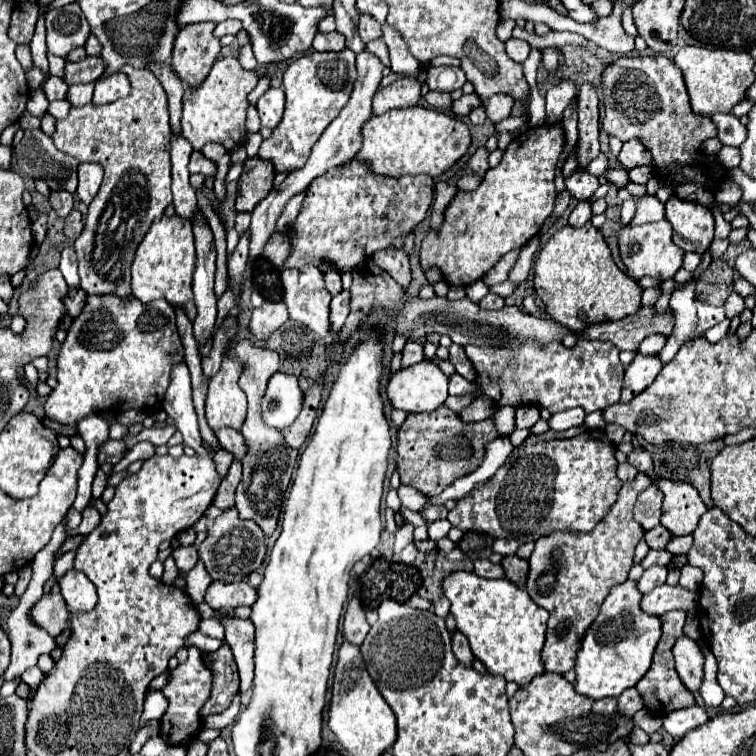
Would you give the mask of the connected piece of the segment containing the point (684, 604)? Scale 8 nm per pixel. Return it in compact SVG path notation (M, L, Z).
M660 585L654 591L642 597L642 609L650 615L664 615L674 609L686 613L696 613L698 609L698 591L690 591L682 585Z

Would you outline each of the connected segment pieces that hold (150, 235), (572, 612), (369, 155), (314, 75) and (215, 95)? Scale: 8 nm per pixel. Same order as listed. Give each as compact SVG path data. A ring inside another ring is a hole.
M178 215L162 217L146 233L142 245L136 251L132 263L132 293L142 301L150 303L154 299L166 299L172 307L182 307L190 321L196 317L192 277L196 269L196 249L194 249L194 231L192 221L186 221Z
M641 472L634 480L624 482L618 491L616 505L610 507L606 517L598 521L590 533L574 533L564 529L536 541L536 549L528 559L530 573L526 591L536 605L548 609L550 613L546 643L542 649L544 671L566 673L574 669L582 637L598 617L610 589L628 579L628 571L634 565L634 547L644 537L642 525L638 525L632 517L632 505L638 493L652 483L652 479Z
M414 105L370 117L362 127L362 147L356 153L356 159L366 163L370 171L378 175L402 177L424 173L438 177L450 169L468 151L468 147L470 131L460 119L450 117L444 111Z
M350 49L340 53L320 53L312 51L300 59L292 59L284 71L284 91L286 91L286 109L280 125L272 131L270 139L264 139L258 151L260 159L272 161L276 173L294 171L308 161L312 145L322 135L322 129L330 125L344 109L350 89L356 77L356 55Z
M220 57L214 63L214 67L212 67L210 75L206 77L206 81L194 93L188 95L188 99L184 101L184 109L182 109L182 135L190 141L190 145L196 151L200 151L206 143L220 143L220 145L224 145L226 151L234 151L238 147L244 147L246 135L248 135L248 131L244 129L246 113L248 113L248 107L250 107L248 93L256 87L256 83L258 83L256 71L244 69L236 57Z

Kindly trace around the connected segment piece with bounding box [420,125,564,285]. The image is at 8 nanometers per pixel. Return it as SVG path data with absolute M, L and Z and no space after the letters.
M540 125L532 127L520 137L516 137L504 151L504 157L498 167L488 169L484 175L480 187L476 191L458 191L458 195L452 199L452 203L446 209L446 219L442 223L442 229L438 235L432 231L422 241L420 249L420 263L422 269L428 271L428 267L440 267L444 273L444 279L450 285L468 285L478 281L484 273L488 273L508 251L522 249L544 225L546 217L552 213L554 199L556 199L556 187L554 187L554 169L558 163L558 157L564 149L564 131L562 125Z

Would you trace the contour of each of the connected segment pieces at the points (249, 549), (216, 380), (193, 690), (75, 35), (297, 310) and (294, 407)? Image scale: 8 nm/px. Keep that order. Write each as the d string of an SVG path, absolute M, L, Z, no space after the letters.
M230 507L214 519L212 527L208 527L208 537L200 543L198 553L214 581L244 581L252 571L256 571L262 565L266 557L266 537L264 531L258 525L254 525L254 521L242 519L238 515L238 509Z
M224 357L220 371L212 377L206 397L206 419L212 431L230 427L238 431L246 419L246 393L238 385L242 367Z
M188 647L188 659L186 663L178 665L172 671L172 677L168 681L168 685L162 689L162 693L168 697L170 707L166 711L166 715L162 717L162 727L160 727L160 737L168 743L168 745L182 745L190 739L194 739L198 735L198 729L202 727L200 721L200 707L206 703L208 695L210 695L210 687L212 687L212 673L210 669L200 661L200 649L198 647Z
M76 1L46 13L46 43L48 51L54 55L68 57L68 53L76 47L82 47L88 37L90 25Z
M302 265L298 269L282 269L284 301L290 319L298 319L318 331L320 337L330 335L330 301L332 295L324 287L322 271L316 265Z
M276 371L268 379L268 387L262 397L264 423L276 429L290 427L300 415L302 405L304 405L304 391L298 385L298 377L284 371Z

